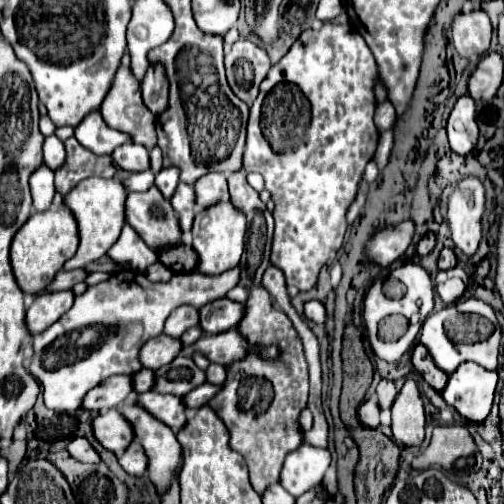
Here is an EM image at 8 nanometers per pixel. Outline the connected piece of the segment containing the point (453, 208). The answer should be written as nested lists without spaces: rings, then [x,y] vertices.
[[[464,176],[448,200],[446,222],[452,232],[454,244],[468,256],[478,250],[482,238],[484,216],[484,186],[476,176]]]

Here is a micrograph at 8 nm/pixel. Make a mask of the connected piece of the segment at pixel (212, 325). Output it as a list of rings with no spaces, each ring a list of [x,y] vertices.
[[[220,298],[200,308],[200,328],[208,334],[226,332],[230,328],[236,328],[246,314],[246,304]]]

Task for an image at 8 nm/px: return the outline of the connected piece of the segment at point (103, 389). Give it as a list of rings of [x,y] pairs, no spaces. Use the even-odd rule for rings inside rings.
[[[126,374],[110,376],[106,382],[100,382],[90,394],[84,398],[86,410],[104,410],[104,408],[116,408],[120,402],[124,402],[134,392],[134,378]]]

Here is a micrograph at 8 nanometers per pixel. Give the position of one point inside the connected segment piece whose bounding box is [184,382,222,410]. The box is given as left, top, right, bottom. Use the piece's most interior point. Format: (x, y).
(196, 399)

